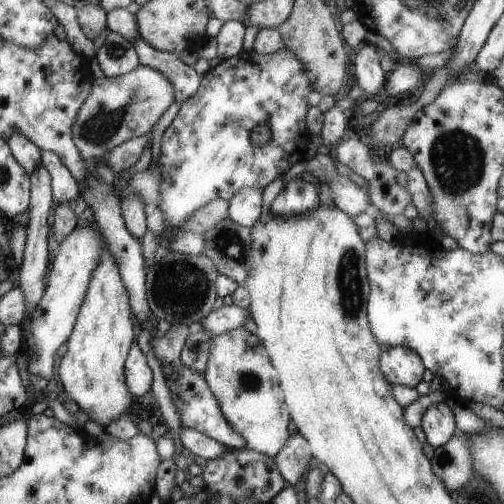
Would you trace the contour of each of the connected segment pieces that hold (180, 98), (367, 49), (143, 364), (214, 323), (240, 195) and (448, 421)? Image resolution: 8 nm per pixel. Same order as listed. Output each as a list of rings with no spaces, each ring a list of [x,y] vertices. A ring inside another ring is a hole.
[[[137,32],[131,42],[140,55],[140,64],[160,72],[172,84],[175,101],[179,104],[184,103],[197,90],[199,82],[197,72],[192,66],[184,65],[177,54],[151,48]]]
[[[364,43],[364,46],[355,54],[353,60],[354,80],[357,81],[359,88],[365,95],[373,95],[377,92],[383,82],[385,82],[385,74],[379,68],[379,56],[375,46]]]
[[[133,342],[128,360],[125,361],[125,382],[133,396],[141,397],[150,390],[151,370],[147,365],[147,358],[139,350],[136,342]]]
[[[232,303],[209,311],[199,323],[201,330],[215,336],[241,327],[247,318],[249,318],[248,310]]]
[[[253,187],[239,189],[228,200],[229,217],[235,224],[248,229],[261,216],[261,191]]]
[[[432,404],[424,411],[420,428],[426,442],[437,448],[444,445],[456,431],[454,414],[445,404]]]

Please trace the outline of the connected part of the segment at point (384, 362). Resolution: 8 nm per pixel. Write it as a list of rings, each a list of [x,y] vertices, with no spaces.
[[[406,346],[384,348],[379,356],[380,369],[393,385],[415,387],[423,374],[423,360]]]

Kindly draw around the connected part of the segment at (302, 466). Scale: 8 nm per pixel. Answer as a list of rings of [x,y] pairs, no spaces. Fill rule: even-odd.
[[[298,433],[287,439],[284,447],[274,456],[274,461],[283,480],[293,487],[308,472],[311,457],[309,443]]]

